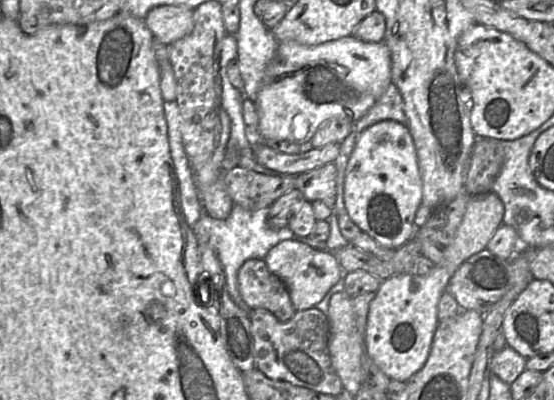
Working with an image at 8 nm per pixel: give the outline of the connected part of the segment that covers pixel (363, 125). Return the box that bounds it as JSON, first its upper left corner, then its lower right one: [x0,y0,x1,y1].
[354,84,406,134]

